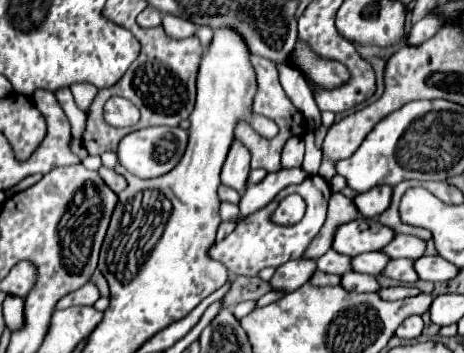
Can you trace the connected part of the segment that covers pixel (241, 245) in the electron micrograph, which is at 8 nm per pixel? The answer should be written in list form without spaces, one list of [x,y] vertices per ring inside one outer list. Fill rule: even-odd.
[[[307,176],[301,184],[295,186],[287,186],[283,188],[265,208],[261,208],[259,212],[253,212],[251,216],[245,216],[241,220],[241,224],[221,242],[215,242],[209,248],[209,256],[213,260],[219,260],[227,266],[231,276],[257,276],[259,270],[267,268],[267,266],[281,266],[289,260],[301,258],[305,248],[309,246],[309,242],[319,234],[325,218],[327,218],[327,200],[331,196],[331,188],[327,184],[327,180],[323,180],[321,176]],[[287,194],[301,194],[303,200],[307,202],[307,212],[305,218],[293,226],[277,226],[269,220],[269,216],[273,214],[273,210],[277,208],[277,204],[281,202],[281,198],[285,198]]]

